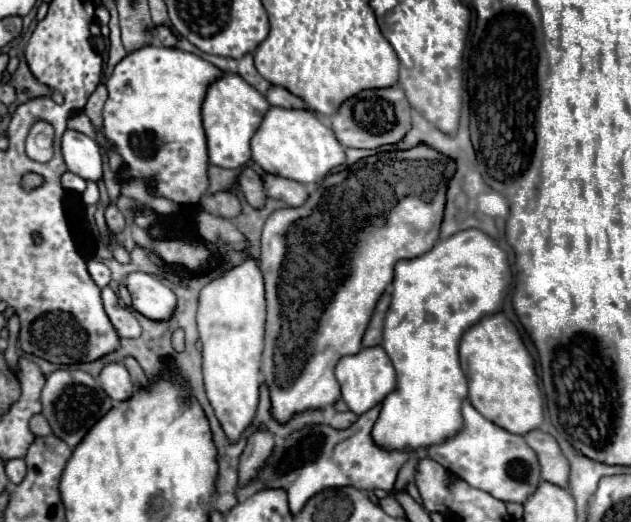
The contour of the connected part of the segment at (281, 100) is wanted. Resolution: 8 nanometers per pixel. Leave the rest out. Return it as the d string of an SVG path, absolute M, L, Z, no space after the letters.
M270 86L266 92L266 100L272 106L282 106L282 108L308 108L298 96L290 94L286 88L282 86Z

